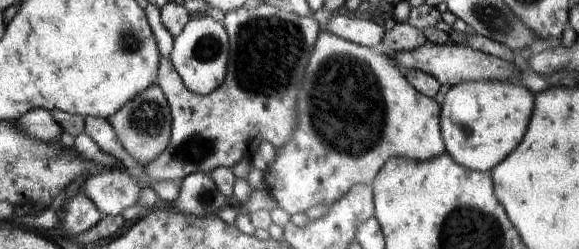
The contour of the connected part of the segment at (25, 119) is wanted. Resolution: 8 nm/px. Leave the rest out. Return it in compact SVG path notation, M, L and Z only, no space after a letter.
M30 109L16 120L19 130L38 140L52 143L64 133L52 113L44 109Z

